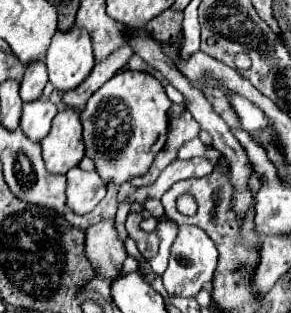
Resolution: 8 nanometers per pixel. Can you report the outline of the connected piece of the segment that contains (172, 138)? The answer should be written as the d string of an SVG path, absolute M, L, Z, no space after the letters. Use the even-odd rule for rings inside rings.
M184 111L180 117L170 119L168 141L166 141L164 149L156 155L154 163L150 165L150 169L148 169L144 175L138 175L138 177L134 177L134 179L128 179L128 182L135 187L153 184L156 179L158 179L160 171L176 159L176 153L178 153L180 145L182 145L184 141L190 141L190 139L198 137L198 131L200 131L200 125L196 123L196 119L192 117L190 111Z

